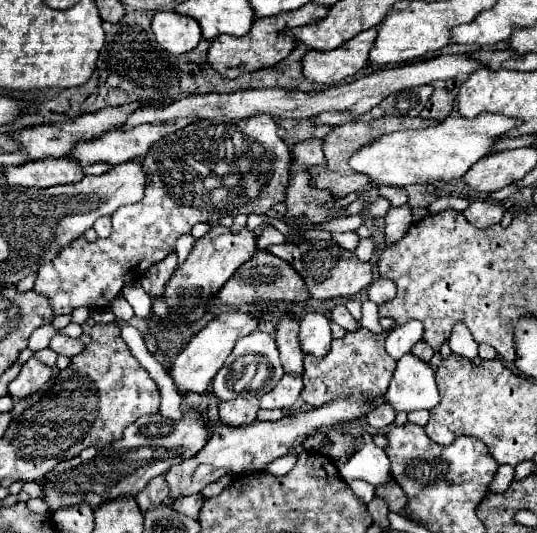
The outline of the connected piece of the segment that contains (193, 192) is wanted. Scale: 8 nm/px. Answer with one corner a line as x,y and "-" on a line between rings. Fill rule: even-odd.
259,114
247,120
199,120
171,136
165,136
151,146
149,154
143,160
143,168
147,172
143,200
131,206
121,206
111,216
113,232
109,238
89,242
85,240
85,236
79,236
79,240
73,240
67,248
63,248
55,260
43,264
37,272
37,282
33,290
39,294
47,294
55,314
71,314
79,306
105,308
115,300
115,296
126,283
136,279
135,270
139,274
145,274
153,264
175,252
177,238
189,234
197,222
217,222
223,216
245,214
245,206
247,214
265,214
273,204
283,202
289,180
289,166
289,146
279,138
277,124
267,114
-
219,188
225,188
225,196
215,194
215,190

